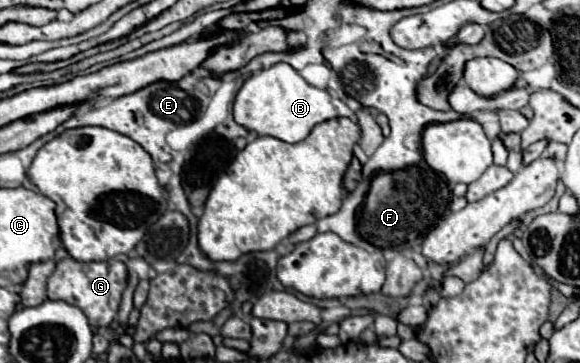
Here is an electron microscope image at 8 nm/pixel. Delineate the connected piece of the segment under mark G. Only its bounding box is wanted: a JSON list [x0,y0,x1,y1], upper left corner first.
[47,257,127,327]

